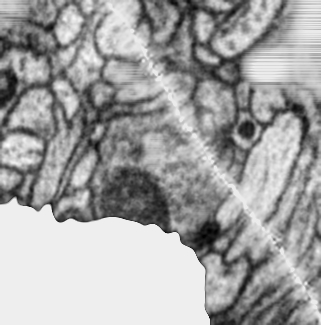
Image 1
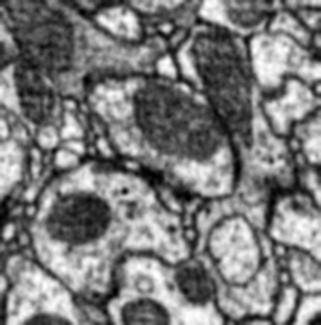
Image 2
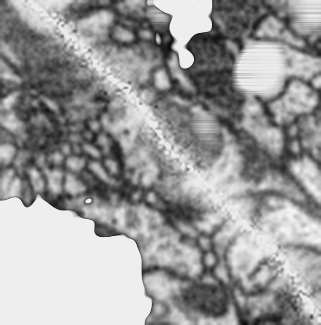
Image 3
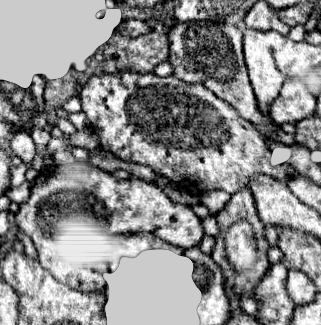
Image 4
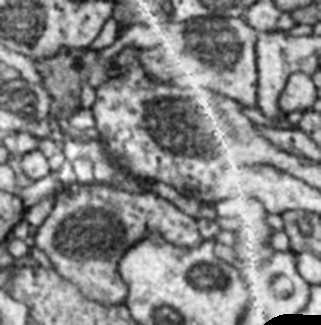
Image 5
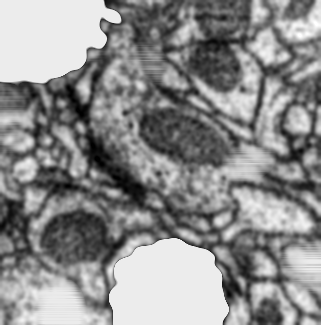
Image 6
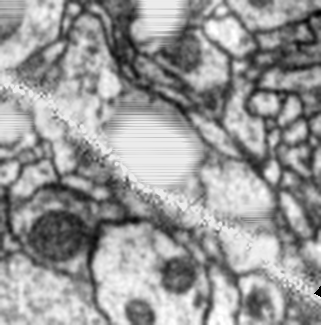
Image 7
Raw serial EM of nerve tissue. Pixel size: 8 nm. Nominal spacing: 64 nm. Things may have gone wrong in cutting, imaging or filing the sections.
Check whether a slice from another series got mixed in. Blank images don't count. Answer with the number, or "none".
1

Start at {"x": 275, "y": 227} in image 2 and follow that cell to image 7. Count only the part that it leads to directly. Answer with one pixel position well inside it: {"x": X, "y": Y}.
{"x": 232, "y": 186}

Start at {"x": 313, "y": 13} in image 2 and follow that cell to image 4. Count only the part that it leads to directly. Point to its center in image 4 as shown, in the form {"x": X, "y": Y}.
{"x": 295, "y": 15}

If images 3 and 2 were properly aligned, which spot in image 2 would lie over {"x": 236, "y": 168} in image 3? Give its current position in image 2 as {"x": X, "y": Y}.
{"x": 240, "y": 163}

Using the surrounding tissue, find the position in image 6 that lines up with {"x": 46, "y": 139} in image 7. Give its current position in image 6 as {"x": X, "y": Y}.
{"x": 61, "y": 141}

